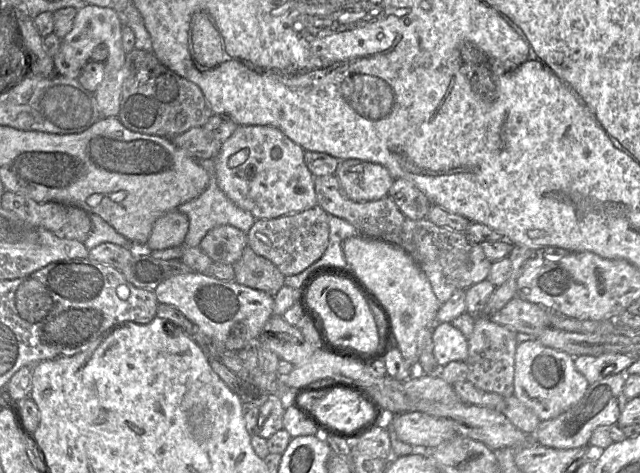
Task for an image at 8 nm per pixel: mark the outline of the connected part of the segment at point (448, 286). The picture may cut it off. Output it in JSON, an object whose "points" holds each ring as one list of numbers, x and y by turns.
{"points":[[334,174,316,176,314,186,317,205,326,213,344,219,361,235,404,249,425,273,440,304,457,290,467,289,487,278,492,262,485,256,480,243,471,241,465,233,437,226,427,219,412,220,400,211,388,195,376,201,352,201,345,196]]}

